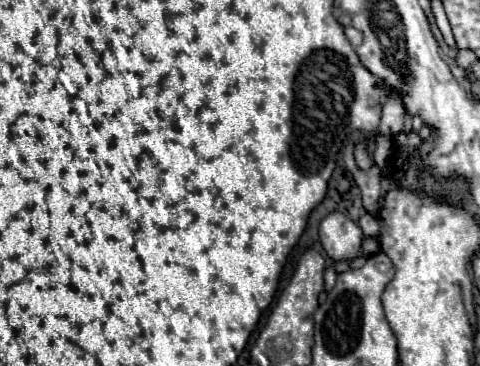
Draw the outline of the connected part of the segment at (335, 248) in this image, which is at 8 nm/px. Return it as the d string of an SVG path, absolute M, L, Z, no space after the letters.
M329 213L319 223L319 241L333 261L355 259L361 255L363 233L359 225L343 213Z

